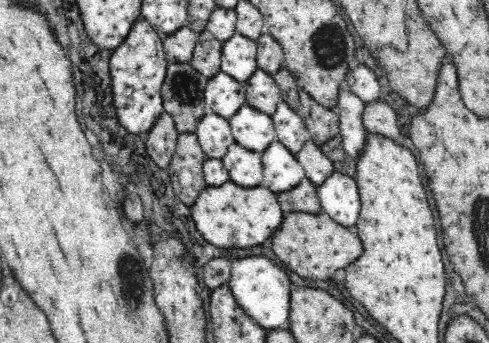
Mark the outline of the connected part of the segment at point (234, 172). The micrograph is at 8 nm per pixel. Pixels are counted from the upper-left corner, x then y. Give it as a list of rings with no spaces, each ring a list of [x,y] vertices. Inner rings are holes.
[[[237,142],[231,144],[222,157],[223,165],[229,172],[230,181],[239,187],[262,185],[262,154],[249,151]]]

